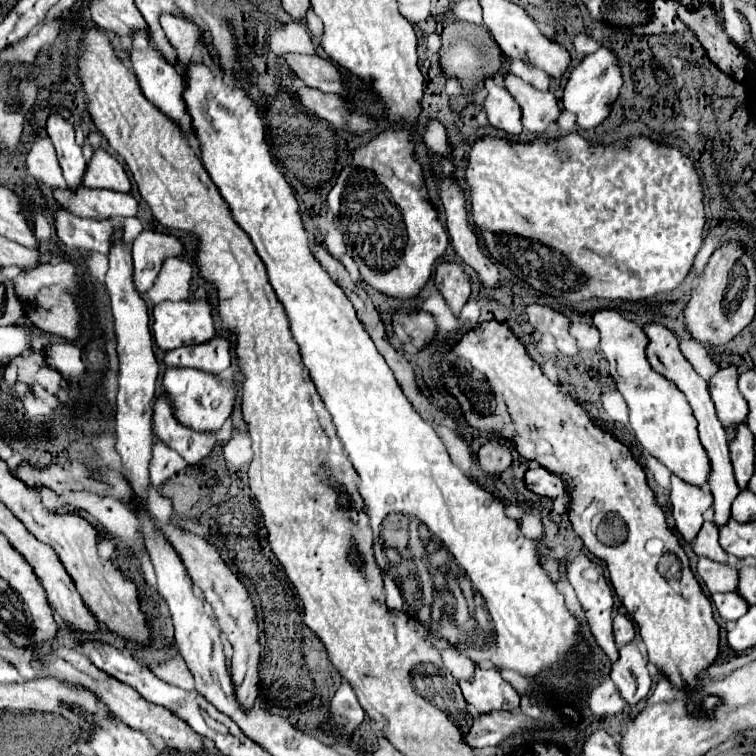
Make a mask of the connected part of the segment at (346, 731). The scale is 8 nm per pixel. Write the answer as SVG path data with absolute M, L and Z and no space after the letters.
M341 684L337 694L331 700L329 706L329 716L321 724L323 732L333 736L337 742L347 744L357 730L357 726L363 722L365 710L357 702L357 696L349 684Z

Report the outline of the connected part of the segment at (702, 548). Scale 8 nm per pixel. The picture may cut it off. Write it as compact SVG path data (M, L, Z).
M713 520L703 522L703 526L693 542L693 550L697 556L707 556L707 558L717 560L717 562L727 562L727 552L719 544L717 524L713 524Z

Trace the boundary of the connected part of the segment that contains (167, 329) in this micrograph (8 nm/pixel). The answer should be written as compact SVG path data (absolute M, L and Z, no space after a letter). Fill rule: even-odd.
M195 296L191 300L181 302L159 302L153 308L153 338L161 352L173 350L183 344L199 344L207 342L215 336L215 320L213 320L213 306L207 296Z

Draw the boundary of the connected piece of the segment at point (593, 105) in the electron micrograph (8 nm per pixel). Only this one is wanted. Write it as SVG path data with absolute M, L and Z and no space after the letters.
M601 46L597 52L585 56L571 70L571 76L565 86L565 94L563 94L563 106L567 112L573 112L577 116L577 124L583 130L589 130L601 124L609 116L611 106L619 98L621 88L623 88L623 76L619 68L619 58L611 48Z

